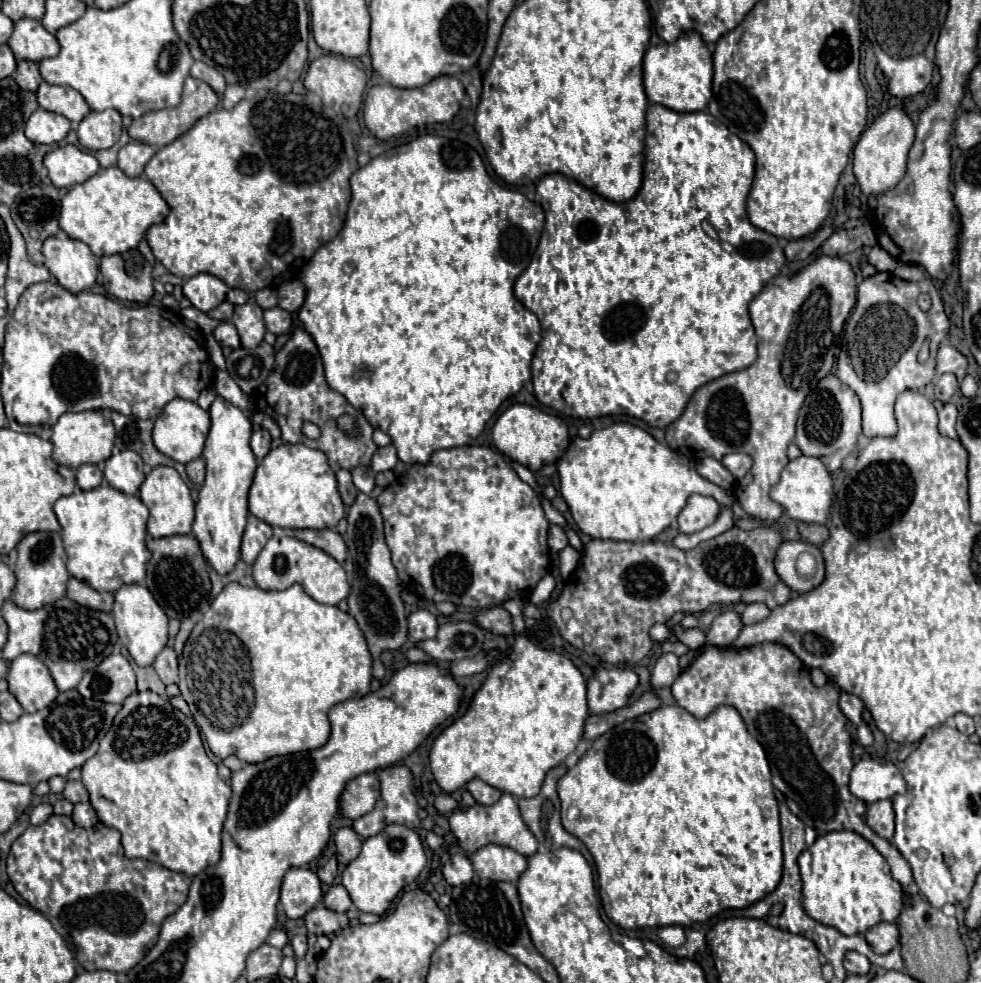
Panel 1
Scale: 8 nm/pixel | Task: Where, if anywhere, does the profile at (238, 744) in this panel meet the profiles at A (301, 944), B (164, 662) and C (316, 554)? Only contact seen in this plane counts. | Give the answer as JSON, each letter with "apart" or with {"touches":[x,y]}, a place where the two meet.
{"A":"apart","B":{"touches":[178,671]},"C":{"touches":[303,591]}}

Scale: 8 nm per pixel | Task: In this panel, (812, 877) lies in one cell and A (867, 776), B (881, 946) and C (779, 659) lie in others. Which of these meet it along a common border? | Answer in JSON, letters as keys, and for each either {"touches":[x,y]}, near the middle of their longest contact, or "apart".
{"A":"apart","B":{"touches":[879,922]},"C":{"touches":[877,851]}}

